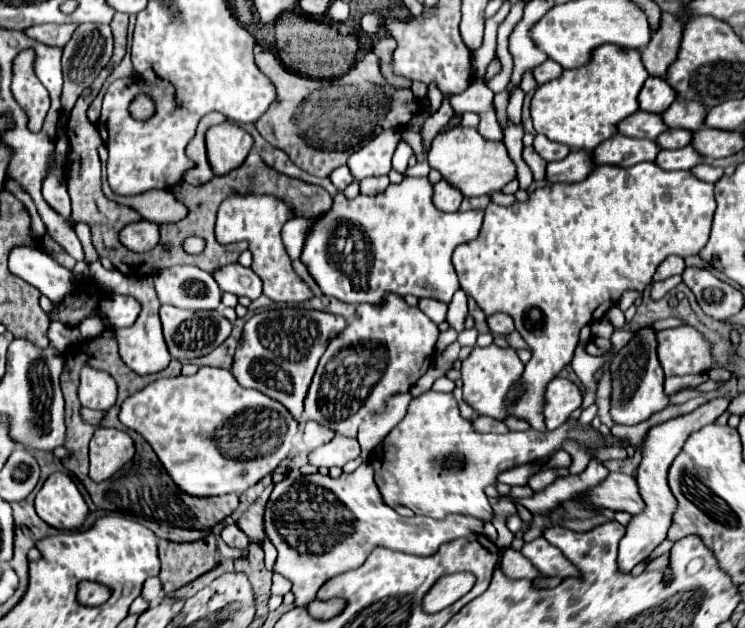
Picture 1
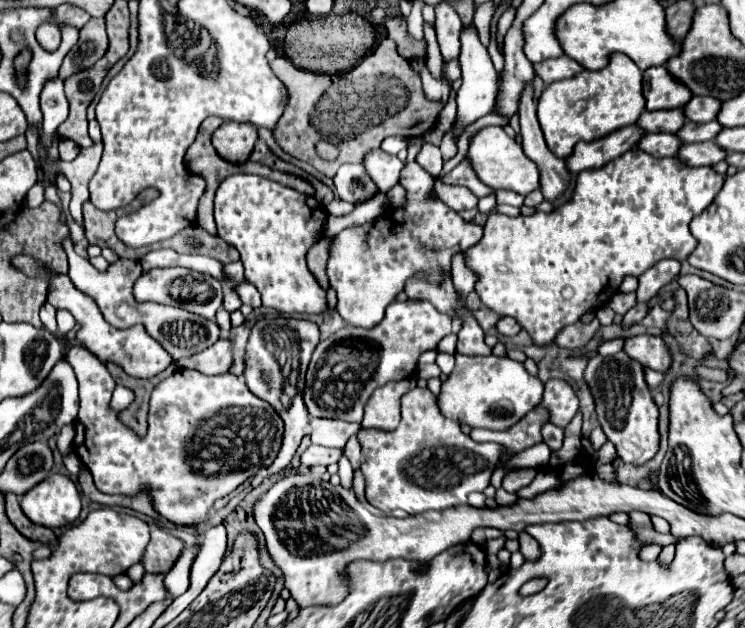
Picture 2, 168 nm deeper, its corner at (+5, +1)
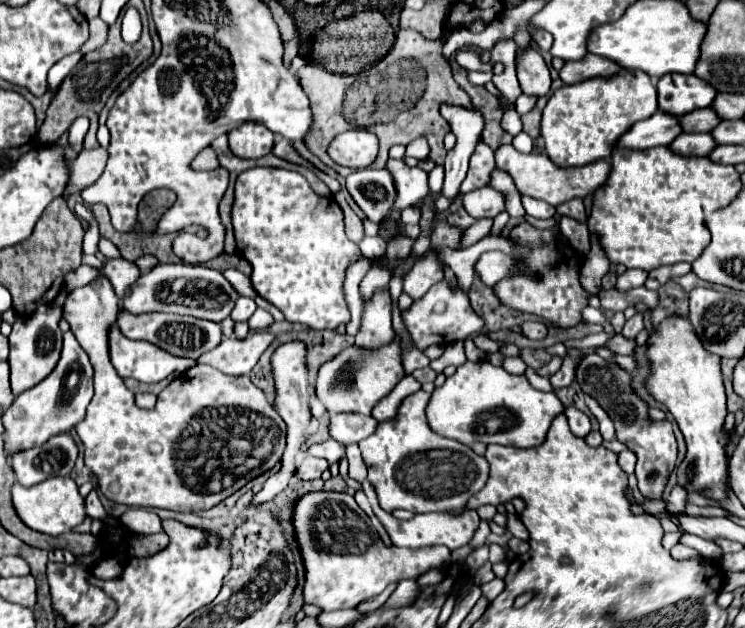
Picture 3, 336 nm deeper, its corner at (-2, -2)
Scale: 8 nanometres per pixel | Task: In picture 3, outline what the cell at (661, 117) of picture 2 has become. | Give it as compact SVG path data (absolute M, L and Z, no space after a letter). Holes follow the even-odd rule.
M707 107L707 109L695 109L683 115L681 123L685 133L709 133L721 123L721 117L715 113L715 109Z

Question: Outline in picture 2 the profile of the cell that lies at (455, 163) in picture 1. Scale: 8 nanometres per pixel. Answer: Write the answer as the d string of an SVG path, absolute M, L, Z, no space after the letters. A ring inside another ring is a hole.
M488 126L476 132L468 144L466 158L470 160L480 182L484 182L492 190L514 190L518 194L528 194L540 186L536 164L526 158L516 140L512 140L500 126Z

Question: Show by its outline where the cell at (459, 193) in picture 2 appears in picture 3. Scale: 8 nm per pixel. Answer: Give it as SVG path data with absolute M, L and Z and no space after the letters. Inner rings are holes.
M481 187L465 193L463 205L473 219L495 219L501 211L505 211L505 195L491 187Z

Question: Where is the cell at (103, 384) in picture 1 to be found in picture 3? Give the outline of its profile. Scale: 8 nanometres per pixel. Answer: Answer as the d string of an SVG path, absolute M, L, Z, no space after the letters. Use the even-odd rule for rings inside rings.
M103 275L85 287L69 291L63 303L63 317L69 321L81 347L91 355L95 367L95 395L87 407L85 419L75 429L85 443L85 465L97 477L101 493L107 499L129 507L161 507L197 513L221 503L281 461L285 451L285 421L267 401L265 393L251 383L249 375L231 377L209 365L195 365L161 391L153 409L137 407L135 395L125 387L109 359L109 329L115 325L117 313L119 299L113 285Z

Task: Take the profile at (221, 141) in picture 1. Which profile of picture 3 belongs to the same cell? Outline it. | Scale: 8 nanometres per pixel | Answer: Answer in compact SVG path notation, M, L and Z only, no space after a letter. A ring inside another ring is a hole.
M243 123L229 133L229 147L241 159L259 159L273 149L273 133L261 123Z

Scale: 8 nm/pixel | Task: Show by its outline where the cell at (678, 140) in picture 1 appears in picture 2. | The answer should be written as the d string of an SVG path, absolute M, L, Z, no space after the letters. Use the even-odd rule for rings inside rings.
M716 120L706 122L706 124L692 124L692 122L686 122L686 124L676 132L676 136L680 138L682 144L706 142L706 140L716 138L716 134L720 132L720 128L722 128L722 126L720 126Z

